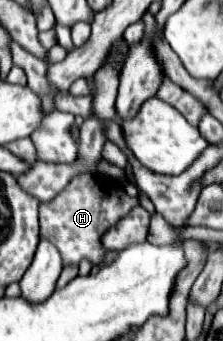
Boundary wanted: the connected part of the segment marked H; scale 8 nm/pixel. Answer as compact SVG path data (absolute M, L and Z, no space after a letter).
M81 174L73 178L57 198L39 204L41 236L57 246L65 264L79 264L83 258L87 258L91 264L99 264L105 256L101 246L103 232L137 204L137 198L129 198L121 184L111 180L99 182L99 178L91 174Z

